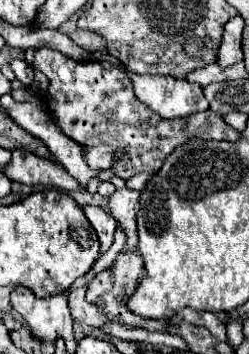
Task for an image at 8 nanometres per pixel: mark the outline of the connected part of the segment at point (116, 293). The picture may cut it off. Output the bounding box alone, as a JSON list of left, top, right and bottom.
[86,252,164,330]

